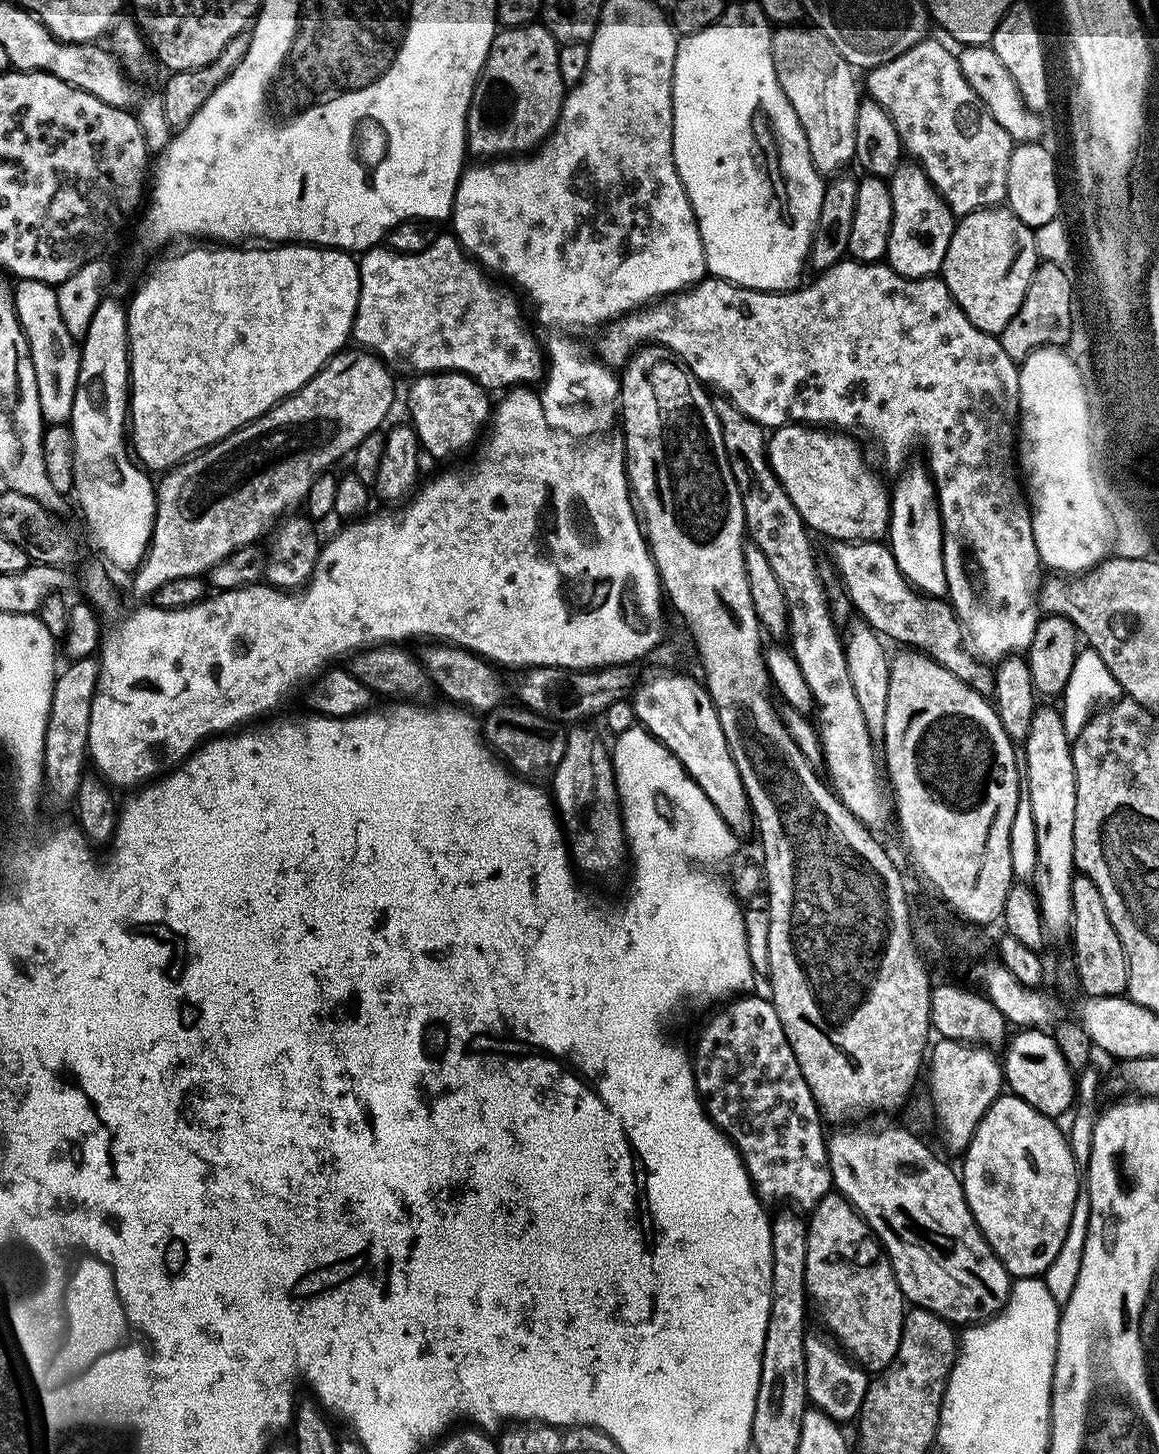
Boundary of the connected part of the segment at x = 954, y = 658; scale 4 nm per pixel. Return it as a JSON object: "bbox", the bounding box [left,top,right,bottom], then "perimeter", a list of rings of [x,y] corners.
{"bbox":[832,540,993,694],"perimeter":[[[858,540],[858,541],[835,541],[832,545],[832,558],[838,566],[840,578],[844,584],[843,591],[849,599],[853,609],[859,611],[859,617],[871,626],[881,637],[889,641],[897,640],[900,646],[911,646],[919,650],[925,656],[939,662],[947,672],[953,674],[960,680],[964,680],[975,692],[985,694],[993,691],[993,673],[987,663],[976,659],[968,650],[964,638],[964,631],[960,628],[960,622],[949,601],[941,597],[925,596],[917,592],[898,569],[897,560],[894,558],[892,549],[882,540]]]}

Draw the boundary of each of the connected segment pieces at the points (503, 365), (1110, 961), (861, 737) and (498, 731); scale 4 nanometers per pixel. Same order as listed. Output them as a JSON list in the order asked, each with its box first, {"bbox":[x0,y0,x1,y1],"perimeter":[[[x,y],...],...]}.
[{"bbox":[351,235,546,390],"perimeter":[[[437,235],[436,241],[430,246],[426,246],[426,250],[421,252],[394,252],[387,246],[377,246],[369,248],[367,252],[359,257],[360,293],[358,294],[356,317],[352,323],[351,339],[359,347],[370,352],[375,352],[388,365],[389,369],[395,370],[397,373],[399,373],[398,371],[412,372],[411,374],[419,374],[421,372],[461,372],[470,378],[474,378],[481,386],[489,390],[495,390],[495,388],[508,390],[513,386],[535,385],[535,380],[536,383],[541,381],[546,374],[546,352],[542,347],[541,341],[540,344],[536,341],[535,334],[528,329],[528,324],[524,321],[524,312],[520,309],[519,302],[516,301],[517,293],[511,287],[505,286],[503,283],[493,279],[481,265],[477,264],[465,252],[464,247],[462,247],[455,235],[447,235]]]},{"bbox":[1071,874,1128,996],"perimeter":[[[1079,874],[1072,878],[1072,940],[1071,955],[1077,968],[1079,987],[1088,996],[1122,996],[1128,990],[1128,963],[1126,950],[1122,950],[1122,942],[1118,938],[1118,930],[1110,922],[1110,914],[1106,914],[1106,902],[1102,902],[1102,894],[1098,894],[1098,886],[1090,882],[1090,878]]]},{"bbox":[712,398,890,834],"perimeter":[[[727,398],[713,399],[712,405],[722,426],[722,442],[726,442],[730,470],[742,494],[747,535],[751,543],[756,544],[762,554],[766,554],[778,577],[778,584],[782,586],[782,594],[786,594],[786,636],[792,639],[792,657],[798,666],[802,666],[802,678],[806,678],[806,686],[810,686],[814,724],[824,751],[822,768],[827,783],[846,806],[846,810],[854,814],[854,818],[861,820],[874,834],[880,834],[888,820],[890,824],[890,800],[882,779],[882,764],[878,759],[877,745],[866,726],[866,718],[862,718],[862,706],[858,706],[854,686],[850,683],[844,642],[841,633],[836,633],[838,624],[832,614],[830,596],[824,593],[824,584],[820,581],[820,568],[816,565],[810,529],[798,510],[794,510],[794,502],[790,502],[782,482],[770,466],[765,429],[746,418],[746,414],[742,414],[742,410],[735,408]]]},{"bbox":[481,704,567,778],"perimeter":[[[503,704],[485,713],[481,723],[481,733],[485,743],[503,760],[508,767],[524,778],[555,769],[565,753],[567,733],[555,721],[540,716],[527,708],[513,704]]]}]

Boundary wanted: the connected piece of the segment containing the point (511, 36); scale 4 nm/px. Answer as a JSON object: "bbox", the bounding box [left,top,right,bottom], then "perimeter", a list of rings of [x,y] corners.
{"bbox":[466,22,566,158],"perimeter":[[[543,22],[513,24],[497,31],[490,42],[480,77],[476,80],[472,105],[468,107],[466,148],[471,155],[473,152],[476,158],[512,158],[517,154],[531,153],[544,143],[558,122],[564,105],[566,86],[562,82],[562,73],[558,71],[559,49],[560,44]]]}

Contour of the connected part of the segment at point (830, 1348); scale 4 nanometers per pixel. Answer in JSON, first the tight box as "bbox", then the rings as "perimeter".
{"bbox":[804,1334,870,1422],"perimeter":[[[809,1334],[804,1337],[806,1346],[806,1390],[808,1402],[813,1408],[825,1412],[837,1422],[855,1421],[862,1410],[866,1390],[870,1379],[869,1373],[855,1360],[849,1358],[835,1343],[823,1340],[820,1336]]]}

